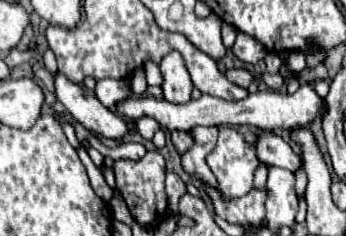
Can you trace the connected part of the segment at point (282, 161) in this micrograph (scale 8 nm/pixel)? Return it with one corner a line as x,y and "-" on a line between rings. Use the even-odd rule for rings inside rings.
263,132
257,140
257,156
261,162
269,166
287,168
291,172
297,172
301,168
301,156
297,156
291,146
273,132

